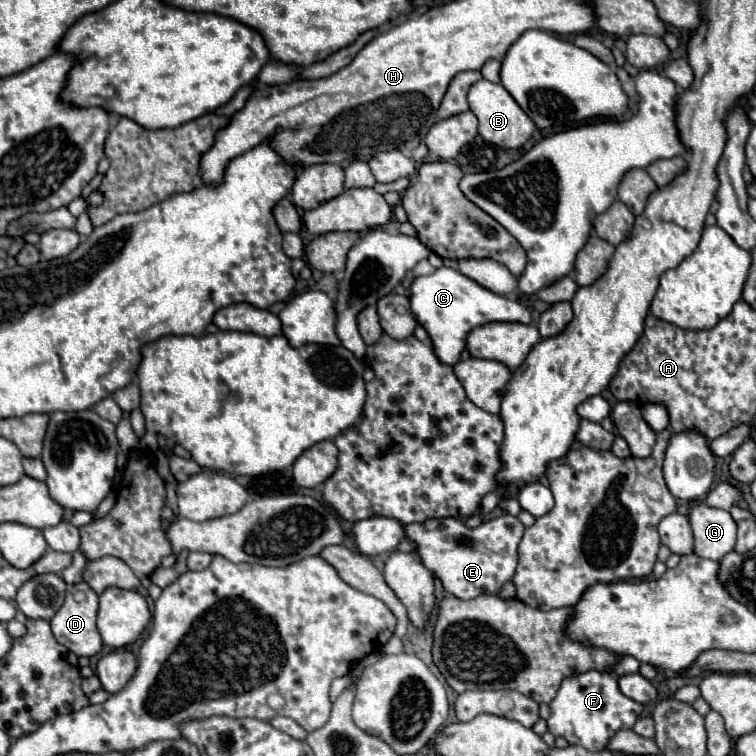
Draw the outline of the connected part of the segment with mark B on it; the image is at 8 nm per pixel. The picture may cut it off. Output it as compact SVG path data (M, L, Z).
M484 78L478 80L468 92L468 104L478 118L478 134L486 142L496 144L500 148L520 148L536 130L536 124L524 114L524 110L516 104L516 100L502 84L492 84Z

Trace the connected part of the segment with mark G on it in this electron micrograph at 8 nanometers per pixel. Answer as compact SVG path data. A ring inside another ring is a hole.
M696 504L688 514L694 530L694 554L708 560L720 560L734 550L736 522L730 512L712 508L708 504Z

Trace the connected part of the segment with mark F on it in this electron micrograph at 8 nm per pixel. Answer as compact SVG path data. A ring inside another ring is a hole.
M590 670L584 674L568 676L560 684L556 698L550 702L550 718L546 722L548 722L548 732L566 738L568 744L578 744L588 750L604 750L608 740L618 730L634 726L642 708L644 708L642 704L630 700L620 692L618 680L612 672Z

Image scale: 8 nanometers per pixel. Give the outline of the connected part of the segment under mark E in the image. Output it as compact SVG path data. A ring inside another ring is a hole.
M502 514L478 528L468 528L460 518L428 518L404 526L406 540L416 544L422 564L442 582L444 590L460 600L472 600L482 594L498 594L516 570L516 548L524 526L516 516Z

